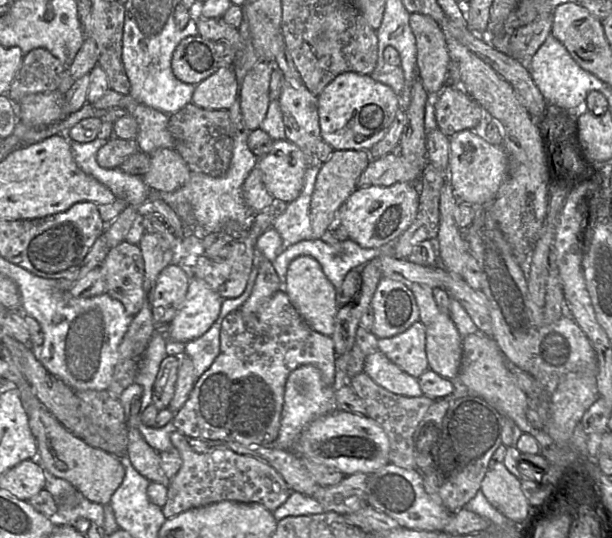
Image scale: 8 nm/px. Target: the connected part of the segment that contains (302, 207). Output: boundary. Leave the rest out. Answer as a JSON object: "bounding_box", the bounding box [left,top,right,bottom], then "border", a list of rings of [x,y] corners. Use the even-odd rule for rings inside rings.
{"bounding_box":[274,163,322,248],"border":[[[322,163],[311,164],[306,170],[300,195],[287,203],[286,209],[275,219],[274,228],[283,240],[284,248],[303,240],[311,240],[310,204]]]}

